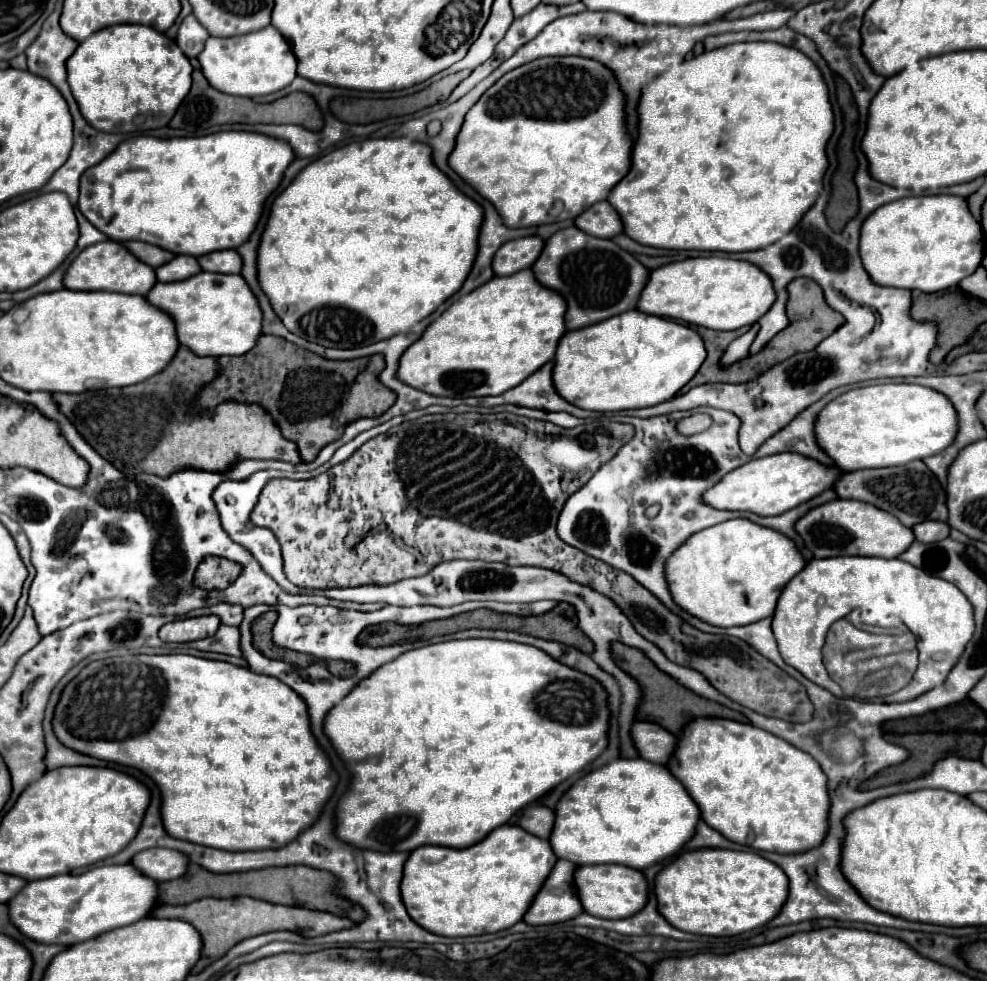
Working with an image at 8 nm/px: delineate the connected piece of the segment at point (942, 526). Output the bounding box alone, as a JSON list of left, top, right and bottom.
[913,520,949,544]

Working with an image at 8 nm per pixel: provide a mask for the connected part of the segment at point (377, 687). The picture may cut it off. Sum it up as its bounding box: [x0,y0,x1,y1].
[325,638,609,852]

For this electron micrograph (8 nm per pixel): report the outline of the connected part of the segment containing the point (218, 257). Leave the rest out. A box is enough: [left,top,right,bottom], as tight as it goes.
[199,250,243,274]

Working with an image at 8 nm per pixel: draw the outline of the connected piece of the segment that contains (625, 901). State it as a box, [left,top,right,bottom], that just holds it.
[575,864,649,918]

